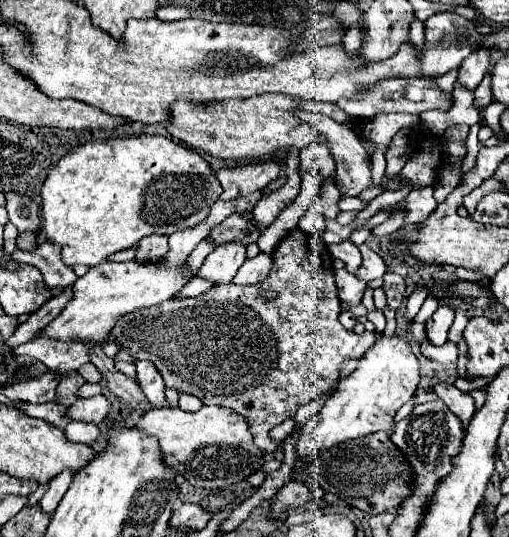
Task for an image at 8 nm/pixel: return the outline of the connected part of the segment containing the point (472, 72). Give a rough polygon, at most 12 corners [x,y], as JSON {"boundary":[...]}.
{"boundary":[[480,45],[460,65],[458,81],[476,89],[490,67]]}

